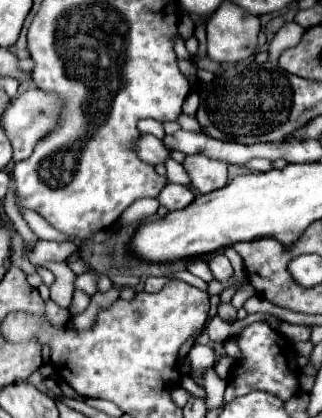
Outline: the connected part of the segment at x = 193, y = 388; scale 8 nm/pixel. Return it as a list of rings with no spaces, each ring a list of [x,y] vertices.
[[[184,375],[184,379],[182,379],[182,387],[184,387],[190,395],[196,395],[198,399],[206,399],[206,391],[204,391],[204,387],[200,387],[198,383],[194,383],[188,375]]]

